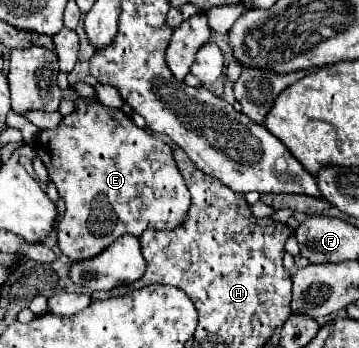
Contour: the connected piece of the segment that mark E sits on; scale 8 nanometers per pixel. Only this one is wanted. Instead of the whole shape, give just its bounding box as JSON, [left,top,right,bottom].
[34,100,190,262]

